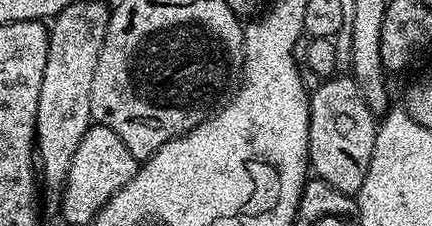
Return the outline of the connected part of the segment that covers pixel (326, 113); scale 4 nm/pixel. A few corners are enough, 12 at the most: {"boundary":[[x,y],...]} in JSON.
{"boundary":[[352,77],[309,97],[309,166],[356,196],[378,120]]}

